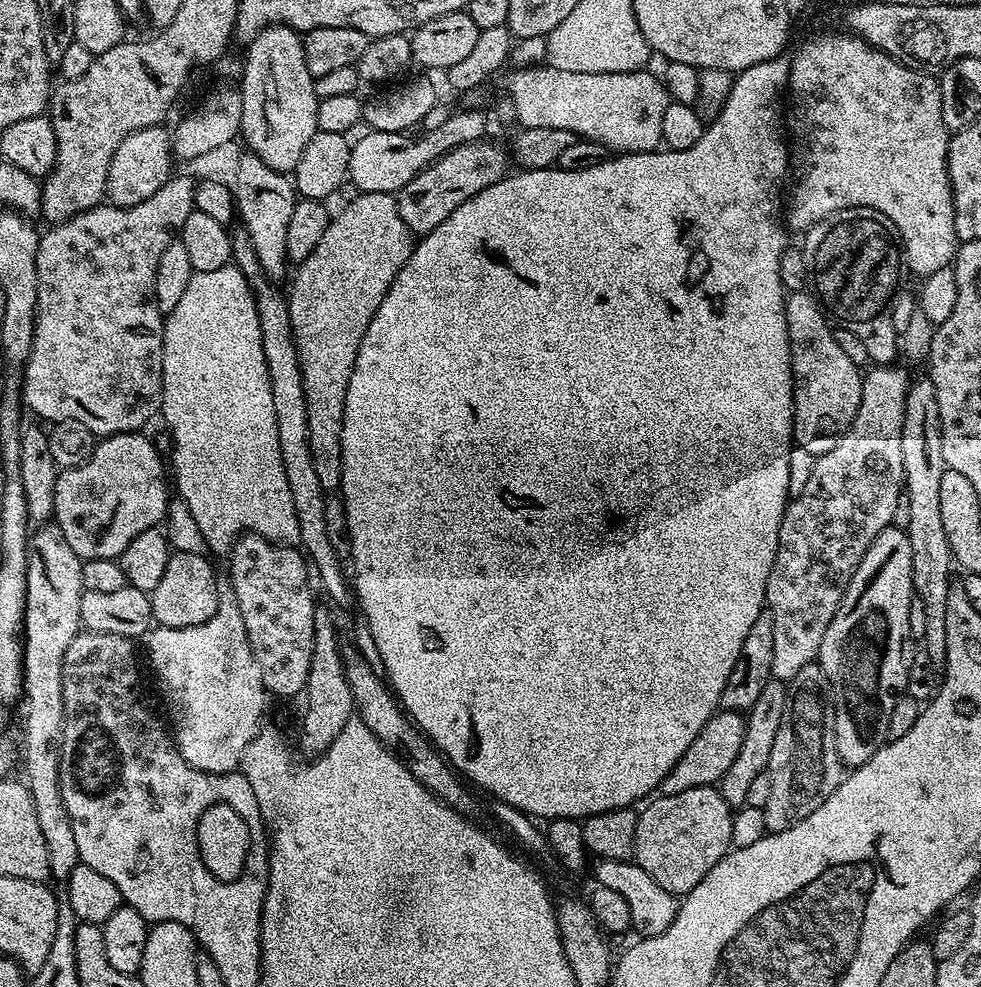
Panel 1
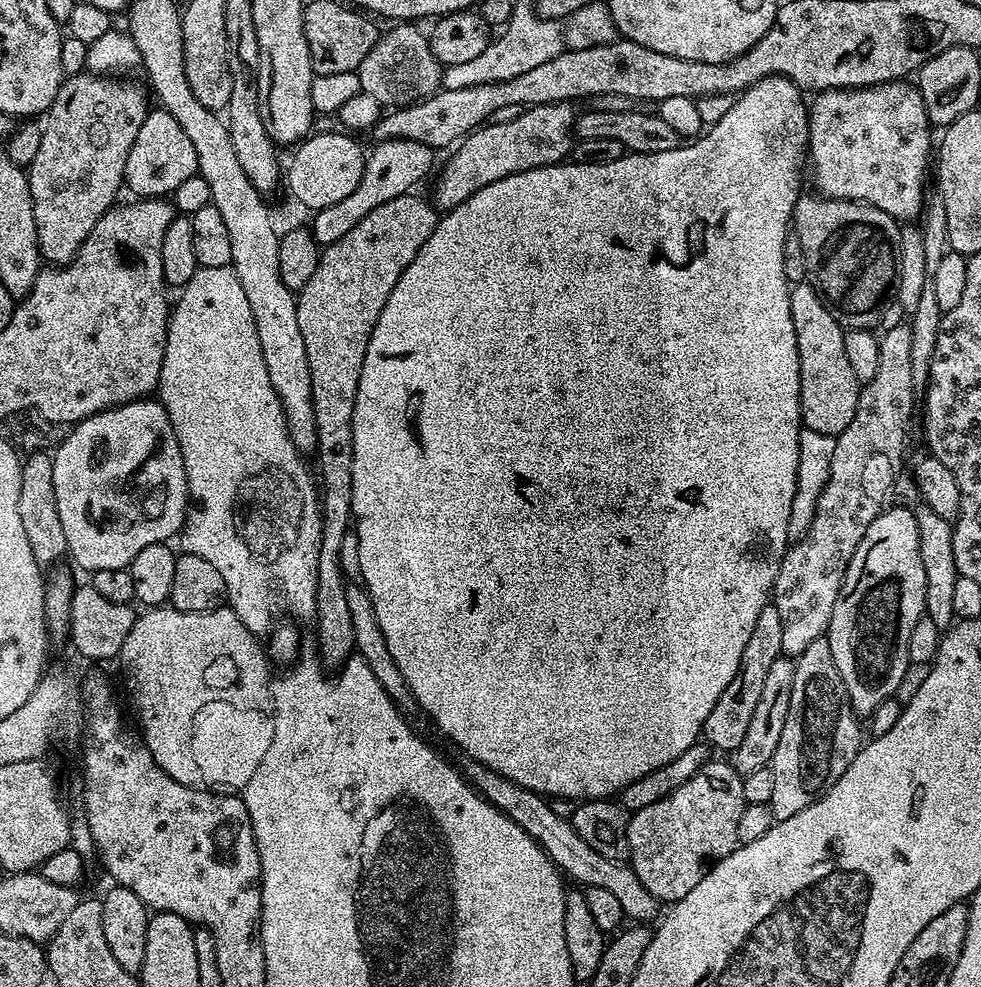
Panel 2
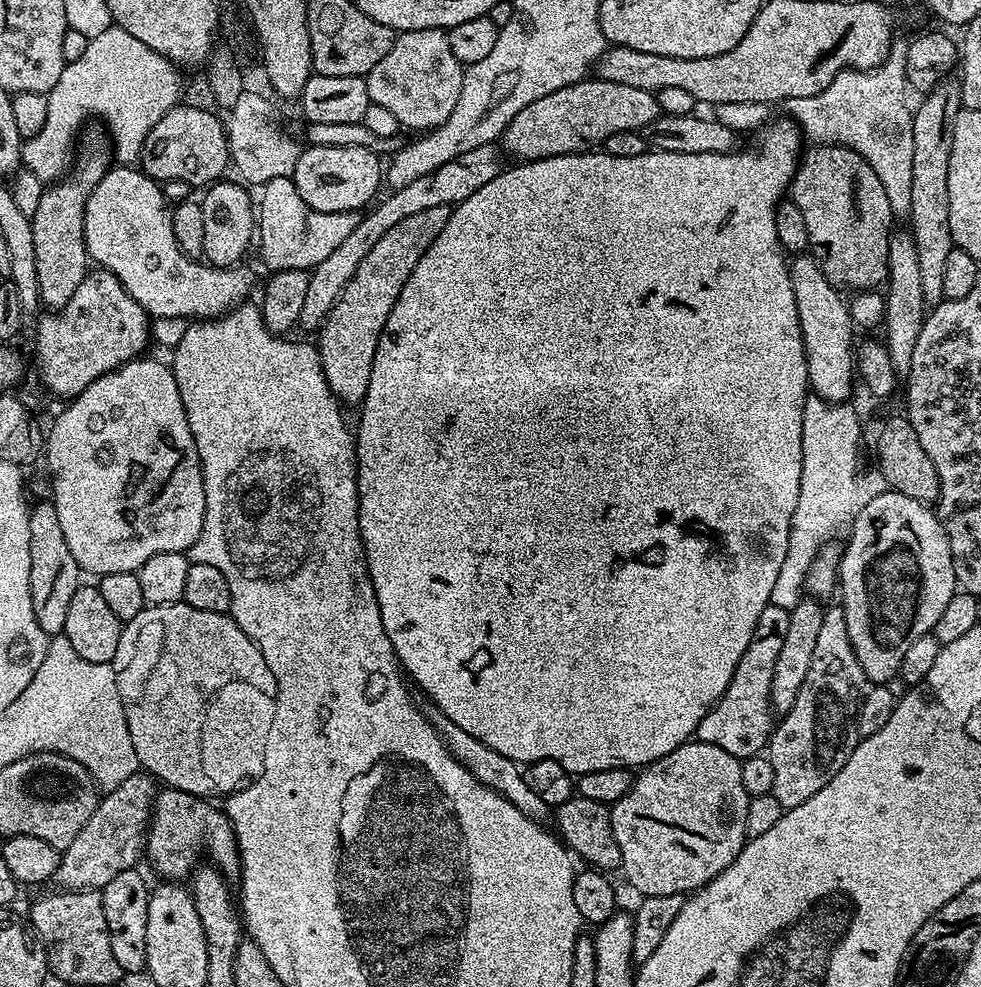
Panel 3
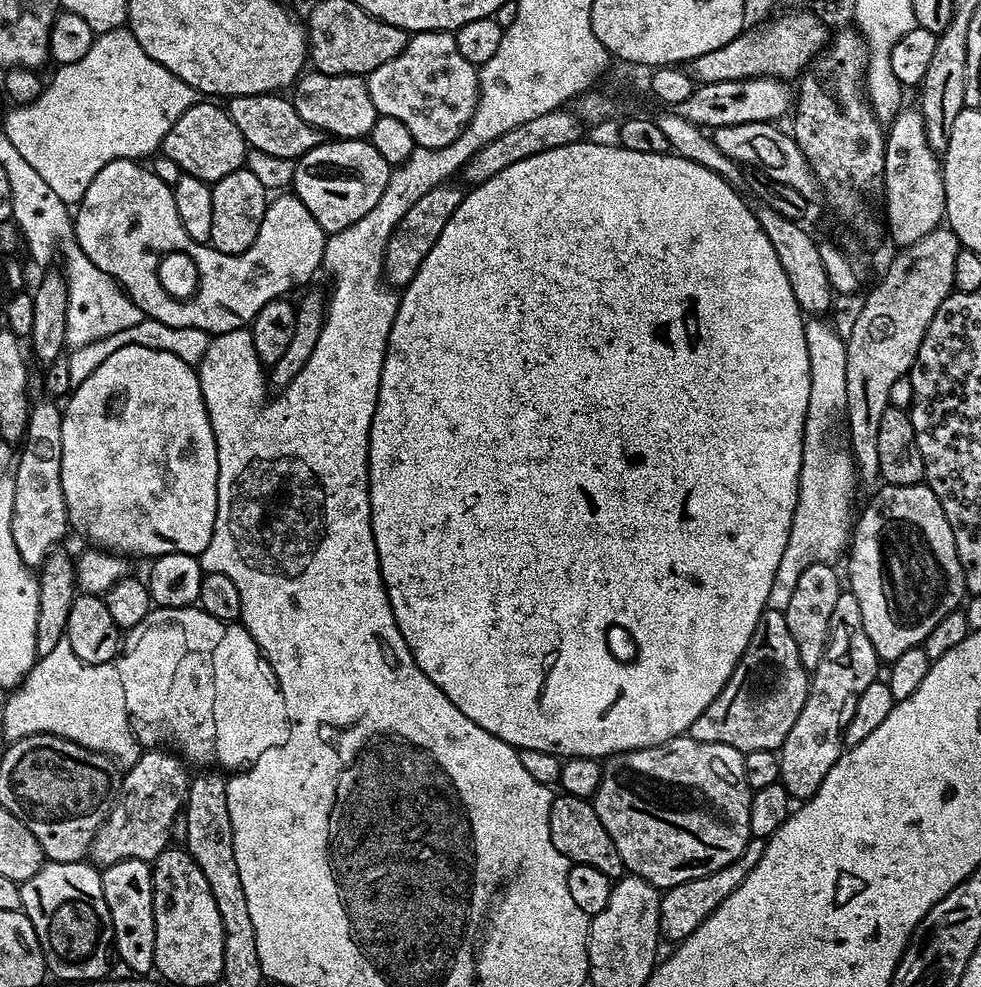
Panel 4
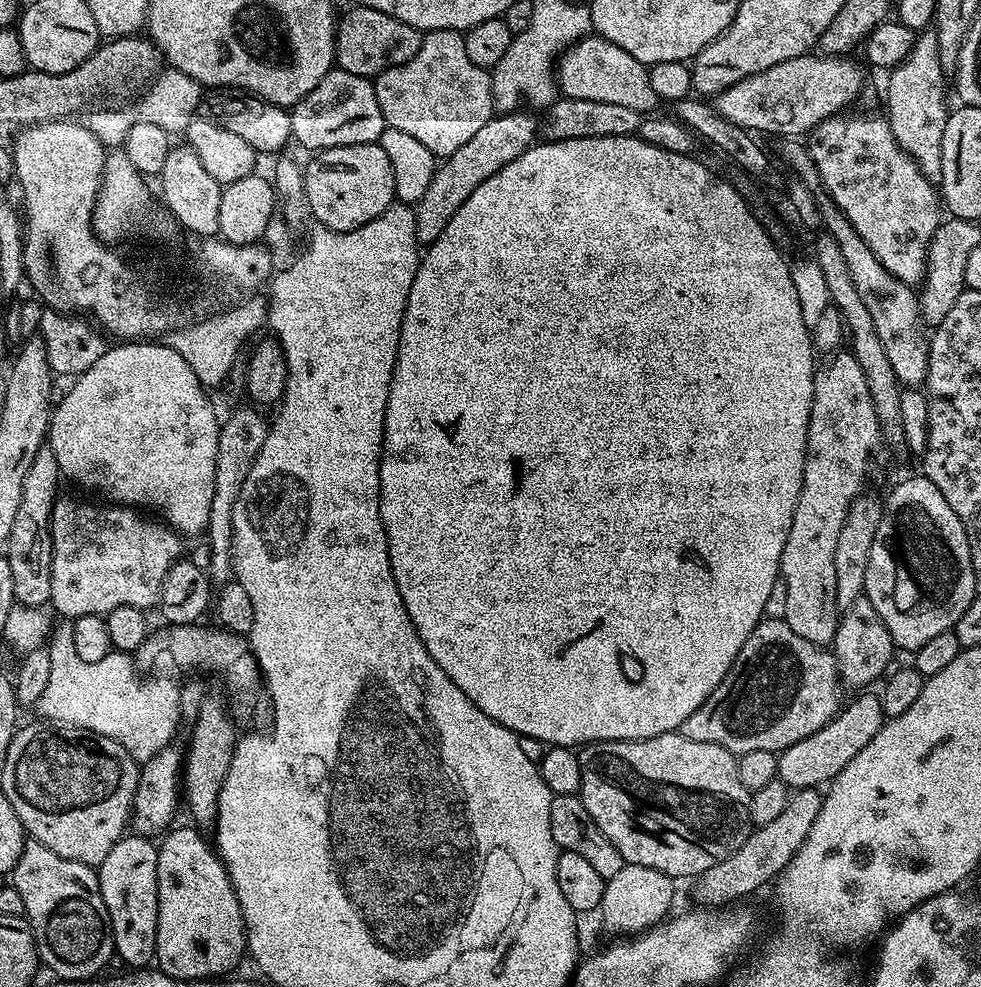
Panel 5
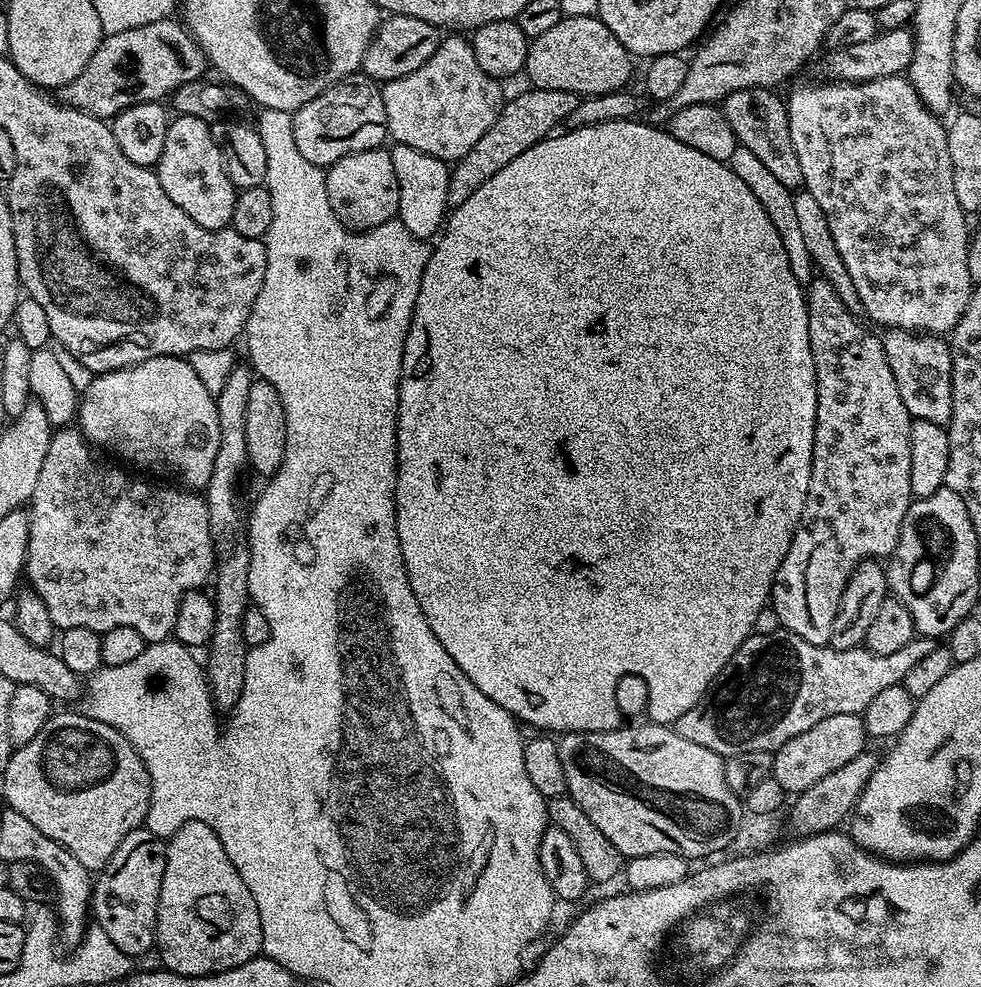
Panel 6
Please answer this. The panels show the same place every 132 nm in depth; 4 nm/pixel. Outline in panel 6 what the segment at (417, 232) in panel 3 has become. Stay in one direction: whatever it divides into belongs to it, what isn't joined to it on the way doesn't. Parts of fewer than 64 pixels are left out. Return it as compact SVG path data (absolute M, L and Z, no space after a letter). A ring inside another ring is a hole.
M529 87L528 92L520 92L516 97L505 99L504 107L500 109L500 116L470 146L470 150L460 160L451 165L448 173L448 203L455 206L466 202L474 190L479 190L502 166L507 166L509 162L514 162L518 154L530 150L540 140L547 140L553 130L559 129L565 123L574 108L578 106L581 97L575 96L573 92L566 90L542 90L541 88Z

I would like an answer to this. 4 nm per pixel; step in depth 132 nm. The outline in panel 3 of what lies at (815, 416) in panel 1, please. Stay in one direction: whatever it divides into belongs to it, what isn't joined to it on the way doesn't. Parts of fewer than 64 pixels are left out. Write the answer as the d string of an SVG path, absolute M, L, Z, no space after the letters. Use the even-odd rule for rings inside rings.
M796 254L788 265L790 286L794 286L794 306L798 306L798 322L808 367L808 386L815 395L832 404L842 404L852 399L854 380L854 323L849 312L849 301L828 281L811 254Z

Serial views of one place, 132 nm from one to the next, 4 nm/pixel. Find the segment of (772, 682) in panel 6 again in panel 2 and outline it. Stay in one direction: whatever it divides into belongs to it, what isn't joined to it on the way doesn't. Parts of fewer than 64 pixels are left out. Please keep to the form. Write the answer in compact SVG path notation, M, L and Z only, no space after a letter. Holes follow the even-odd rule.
M769 602L762 606L758 619L754 622L754 631L746 641L742 650L742 662L738 662L738 674L730 681L730 686L722 690L722 698L714 702L714 710L706 717L703 739L713 748L721 748L721 753L730 754L742 742L746 730L750 727L750 718L758 707L758 698L762 695L762 686L766 679L766 673L775 660L782 656L782 617L779 616L776 605Z

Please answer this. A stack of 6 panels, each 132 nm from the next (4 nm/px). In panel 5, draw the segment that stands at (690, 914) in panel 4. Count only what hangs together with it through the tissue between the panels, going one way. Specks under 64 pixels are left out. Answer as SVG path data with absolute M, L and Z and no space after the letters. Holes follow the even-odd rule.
M802 788L789 795L786 810L778 814L778 818L766 822L761 828L753 827L752 832L718 866L710 866L702 875L695 877L696 896L704 906L724 906L729 902L738 902L742 896L748 896L759 888L773 883L783 872L786 865L794 858L796 851L806 842L806 834L810 834L810 826L814 826L814 818L818 818L818 810L822 796L815 788Z

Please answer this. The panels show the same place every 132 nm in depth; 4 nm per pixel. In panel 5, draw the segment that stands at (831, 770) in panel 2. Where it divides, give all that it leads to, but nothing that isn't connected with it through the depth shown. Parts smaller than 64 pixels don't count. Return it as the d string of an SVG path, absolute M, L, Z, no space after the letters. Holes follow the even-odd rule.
M860 596L858 602L854 602L854 606L843 609L830 651L836 657L836 669L840 672L841 681L847 687L849 684L850 687L856 688L852 690L860 690L871 685L868 684L871 680L879 681L889 671L888 663L892 660L892 652L894 653L890 630L886 630L882 618L878 618L878 610L874 610L867 596Z

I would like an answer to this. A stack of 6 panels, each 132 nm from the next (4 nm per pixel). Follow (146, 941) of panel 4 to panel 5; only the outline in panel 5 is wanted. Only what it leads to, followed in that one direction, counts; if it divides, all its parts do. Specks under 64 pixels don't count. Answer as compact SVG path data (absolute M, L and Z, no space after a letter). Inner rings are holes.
M128 834L116 843L114 850L110 850L110 854L106 854L98 869L102 902L106 902L112 927L112 946L115 955L121 956L128 963L125 965L132 970L149 967L156 959L156 935L158 934L158 878L156 877L158 854L156 850L157 845L149 837Z

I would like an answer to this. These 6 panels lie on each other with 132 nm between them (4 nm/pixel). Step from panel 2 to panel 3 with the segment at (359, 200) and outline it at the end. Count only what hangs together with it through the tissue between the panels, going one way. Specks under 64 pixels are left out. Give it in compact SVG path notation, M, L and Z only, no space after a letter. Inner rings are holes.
M292 177L273 178L270 181L262 185L258 192L258 244L260 240L260 260L268 267L268 270L272 272L281 272L282 270L296 270L303 268L305 270L311 270L318 266L318 262L324 261L333 250L339 246L348 235L350 230L354 230L354 226L358 226L358 222L361 218L359 211L354 212L319 212L314 210L302 197L298 194L296 189L296 183L292 181Z

